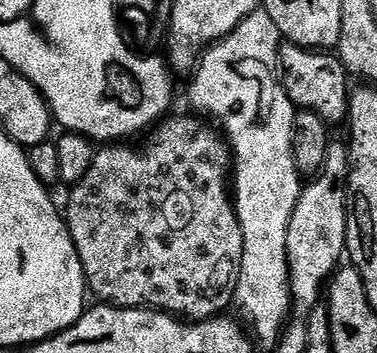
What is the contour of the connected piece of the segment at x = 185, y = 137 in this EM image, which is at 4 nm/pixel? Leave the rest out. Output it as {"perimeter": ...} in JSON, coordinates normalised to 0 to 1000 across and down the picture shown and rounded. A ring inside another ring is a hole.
{"perimeter":[[[523,326],[509,329],[451,329],[430,340],[382,391],[387,399],[377,422],[350,422],[350,408],[342,405],[289,405],[260,419],[247,436],[247,459],[231,496],[220,496],[220,507],[210,507],[210,518],[191,527],[186,547],[194,550],[183,558],[183,584],[170,584],[167,612],[210,734],[220,745],[233,827],[244,839],[249,830],[260,856],[316,875],[411,875],[422,887],[467,892],[493,912],[520,915],[589,895],[605,878],[597,873],[626,844],[634,768],[645,745],[645,654],[634,643],[629,586],[613,555],[613,425],[605,399],[552,340]]]}

